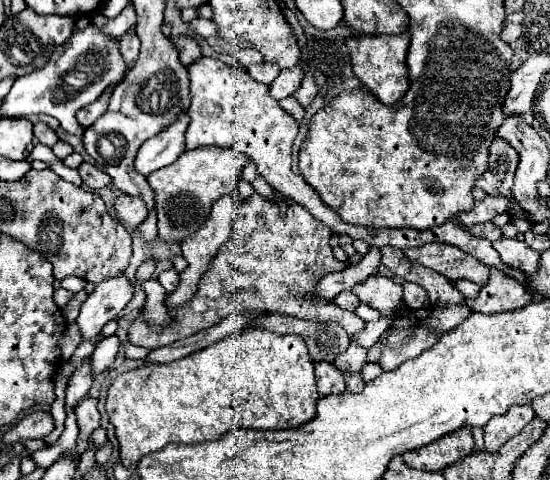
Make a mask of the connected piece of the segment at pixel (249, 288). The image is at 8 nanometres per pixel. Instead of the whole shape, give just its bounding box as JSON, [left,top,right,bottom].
[129,192,365,348]

